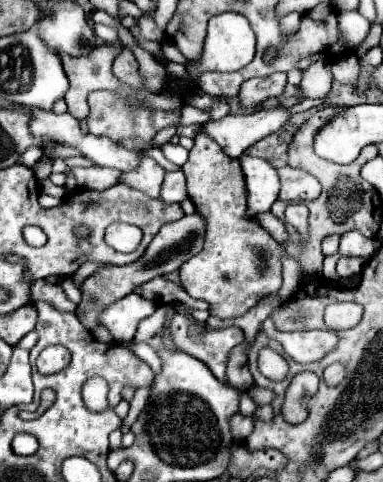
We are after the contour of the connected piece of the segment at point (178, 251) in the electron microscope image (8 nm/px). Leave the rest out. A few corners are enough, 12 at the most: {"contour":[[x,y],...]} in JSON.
{"contour":[[198,212],[164,224],[136,262],[102,266],[80,286],[86,330],[102,308],[178,270],[202,250]]}

